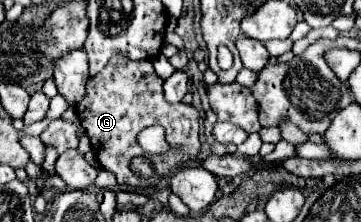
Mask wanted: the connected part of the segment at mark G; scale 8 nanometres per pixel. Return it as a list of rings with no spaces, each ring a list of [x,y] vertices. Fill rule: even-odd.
[[[116,53],[108,65],[96,75],[88,79],[86,97],[76,109],[86,135],[90,137],[92,151],[98,163],[112,171],[122,189],[142,191],[148,187],[156,187],[164,177],[170,177],[176,169],[186,163],[198,163],[200,155],[200,113],[194,105],[186,103],[168,103],[164,101],[163,80],[154,73],[150,61],[132,61],[124,53]],[[150,125],[162,125],[166,129],[166,141],[172,147],[180,147],[180,153],[166,155],[148,155],[156,167],[156,175],[152,179],[138,179],[130,171],[130,159],[136,155],[144,155],[144,149],[138,143],[138,133]]]

